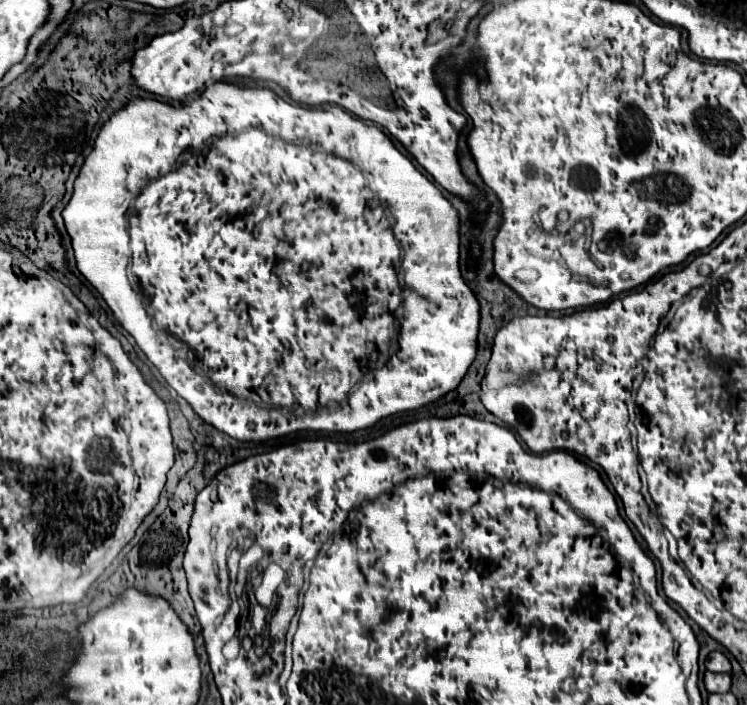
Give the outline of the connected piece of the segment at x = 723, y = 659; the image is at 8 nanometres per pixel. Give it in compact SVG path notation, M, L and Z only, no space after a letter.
M711 652L705 660L705 668L711 672L731 672L731 664L723 652Z

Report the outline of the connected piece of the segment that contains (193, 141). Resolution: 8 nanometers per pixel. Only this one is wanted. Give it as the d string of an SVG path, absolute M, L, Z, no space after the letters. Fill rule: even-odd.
M215 82L215 84L207 86L205 92L201 92L195 100L191 100L191 102L187 102L187 104L179 104L179 106L173 106L173 104L167 104L167 102L159 102L159 100L153 100L153 98L131 100L131 102L127 102L121 110L117 110L117 112L101 126L101 130L99 130L99 134L97 134L97 138L95 138L93 150L91 150L91 152L85 156L85 160L83 160L83 166L81 166L79 176L77 176L77 180L75 180L75 186L73 186L71 200L69 200L69 204L65 206L65 210L63 210L63 220L65 220L65 230L67 230L67 234L71 236L73 250L75 250L77 270L79 270L79 272L89 280L89 284L103 296L103 300L105 300L107 306L111 308L111 312L113 312L113 316L117 318L117 322L135 338L135 342L137 342L135 352L137 352L136 355L138 355L139 359L141 358L141 353L137 346L139 346L139 348L145 352L145 356L149 358L149 362L151 363L147 361L144 367L137 366L137 370L141 372L143 380L151 386L151 390L155 392L153 384L157 382L159 386L165 386L169 394L171 394L171 390L177 392L181 398L185 398L185 400L191 404L191 408L193 408L207 424L215 426L217 430L221 430L221 432L225 432L225 434L229 434L231 438L241 440L241 442L263 442L263 440L277 438L277 436L285 436L285 434L299 432L299 430L357 432L357 430L371 428L371 426L375 426L379 420L383 420L383 418L387 418L387 416L391 416L391 414L417 410L417 408L421 408L421 406L425 406L425 404L431 404L431 402L439 400L439 398L445 396L447 392L455 390L455 388L459 386L459 382L463 380L463 376L467 374L469 366L473 364L475 356L477 356L479 300L477 300L475 292L465 284L465 280L463 280L463 276L461 276L461 268L459 268L459 212L457 212L457 210L451 206L451 202L441 194L441 190L439 190L433 182L429 182L429 180L413 166L413 162L411 162L407 156L403 156L403 154L395 148L395 144L391 142L391 138L389 138L381 128L377 128L375 124L367 124L365 120L359 120L357 116L350 114L345 108L341 108L341 106L335 106L335 104L317 106L317 108L303 108L301 104L283 100L283 98L277 96L271 88L257 88L257 86L251 88L251 86L247 86L247 84L233 84L233 82ZM269 134L277 136L278 134L296 134L297 138L301 138L301 140L299 140L299 142L285 142L285 140L275 138L275 136L269 136ZM171 158L175 160L177 168L175 168L175 170L169 170L169 172L165 172L165 174L161 174L161 170L173 166ZM125 210L127 210L127 220L129 220L129 232L125 230ZM129 238L131 238L131 252L133 252L131 270L133 270L133 274L139 278L139 286L141 286L143 292L147 294L147 306L149 306L149 310L153 310L153 322L157 322L157 330L165 330L167 334L171 334L171 336L179 338L181 342L185 342L185 344L181 344L181 350L185 350L185 360L179 360L177 352L175 352L171 346L161 346L161 340L157 338L157 332L153 330L153 326L151 326L151 322L149 322L149 314L145 314L145 304L141 302L141 298L137 298L137 292L133 290L131 282L129 282L127 276L125 276L125 268L129 266ZM397 240L401 242L401 246L403 246L403 250L405 250L405 258L403 258L403 282L399 282L399 278L397 278L399 272L401 272L401 246L397 246ZM397 322L401 324L401 330L399 330L399 350L397 350L397 354L391 354L391 356L389 356L389 346L391 346L391 338L393 338L395 330L397 330Z

